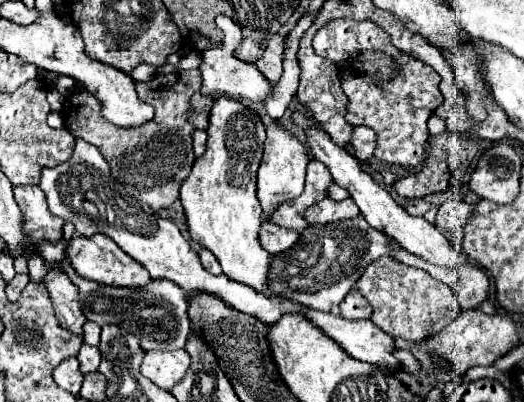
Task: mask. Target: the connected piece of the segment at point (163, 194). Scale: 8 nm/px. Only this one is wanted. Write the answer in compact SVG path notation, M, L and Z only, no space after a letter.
M174 70L170 74L154 76L150 82L140 82L140 84L136 84L136 88L138 88L138 96L144 98L146 104L152 104L156 110L154 118L150 120L152 134L146 134L146 130L142 130L140 126L138 128L118 128L107 120L102 120L98 100L94 100L94 96L90 96L90 92L86 92L86 90L72 90L66 96L66 100L62 104L64 126L66 126L66 130L72 132L72 136L82 138L95 146L102 146L98 150L108 160L108 164L112 168L112 176L126 188L126 192L132 192L136 200L148 204L152 210L162 210L162 208L170 208L174 204L174 200L178 198L180 184L190 174L190 168L194 164L194 154L192 154L194 128L188 122L188 114L190 114L192 94L200 90L200 76L198 76L198 70Z

